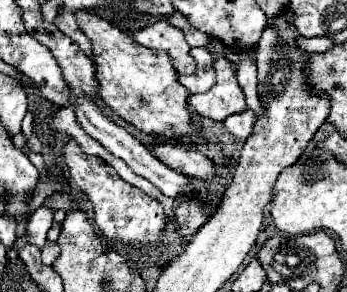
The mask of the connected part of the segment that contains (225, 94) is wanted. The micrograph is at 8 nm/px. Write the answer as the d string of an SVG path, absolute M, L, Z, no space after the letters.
M218 57L212 67L216 71L214 87L206 93L190 95L188 105L202 117L224 121L228 115L242 113L246 109L246 99L236 81L236 71L228 59Z

